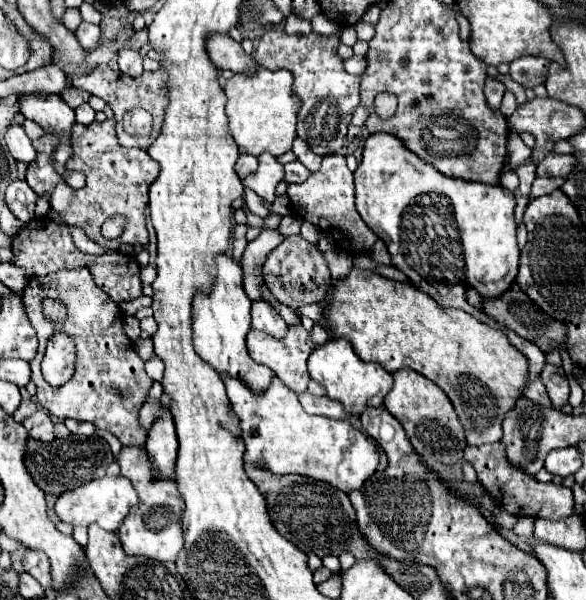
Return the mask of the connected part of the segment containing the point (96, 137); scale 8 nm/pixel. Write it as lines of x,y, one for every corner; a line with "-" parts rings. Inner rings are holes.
115,119
93,121
91,125
73,125
73,135
67,139
73,147
73,157
67,161
67,169
79,169
87,175
83,189
71,189
65,179
53,169
53,151
59,145
59,137
45,135
35,139
37,157
27,169
27,185
37,193
47,197
49,205
63,217
65,223
81,227
87,237
99,243
105,249
117,249
121,243
129,245
147,245
147,227
145,227
145,207
149,205
149,187
159,177
159,165
143,149
125,149
117,143
115,137
-
113,215
123,215
127,219
127,231
117,241
105,241
101,235
101,225

